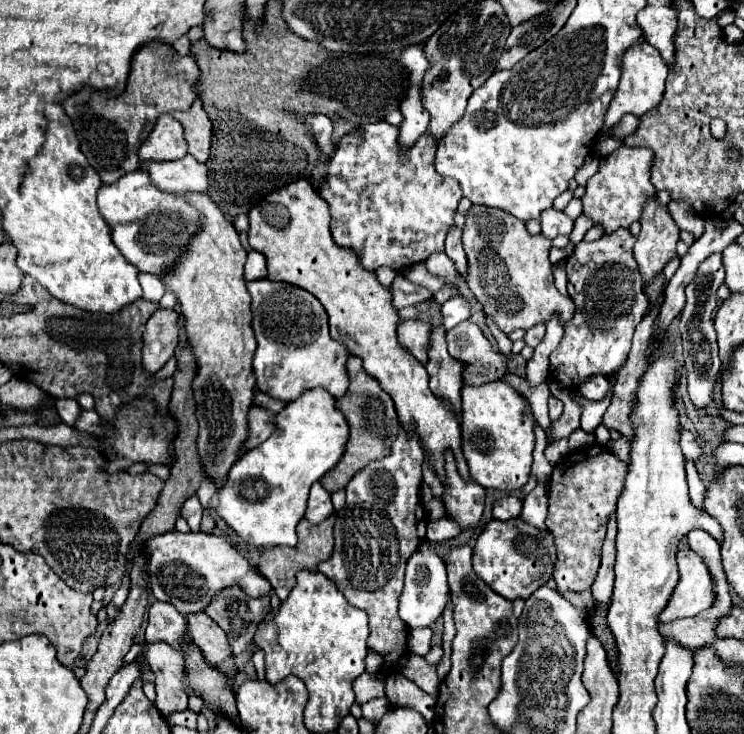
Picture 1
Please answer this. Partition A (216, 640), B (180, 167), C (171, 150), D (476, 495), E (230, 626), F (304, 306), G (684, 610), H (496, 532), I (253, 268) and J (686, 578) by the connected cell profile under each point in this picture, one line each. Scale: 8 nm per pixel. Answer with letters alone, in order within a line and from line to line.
A
B
C
D
E
F
G J
H
I

